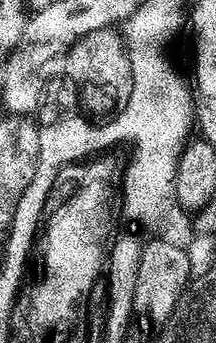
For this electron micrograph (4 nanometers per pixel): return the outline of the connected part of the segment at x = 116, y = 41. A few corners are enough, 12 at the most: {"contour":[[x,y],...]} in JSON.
{"contour":[[91,29],[67,52],[80,106],[116,112],[132,81],[122,32]]}

